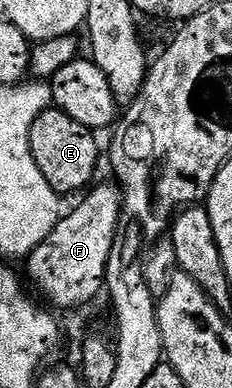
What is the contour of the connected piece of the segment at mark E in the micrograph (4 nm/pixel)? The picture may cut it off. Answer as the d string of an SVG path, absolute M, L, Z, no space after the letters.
M51 109L36 117L30 130L32 153L36 157L36 165L40 165L40 173L44 173L44 181L52 185L59 197L67 197L73 191L85 192L95 182L98 143L94 139L97 139L95 132L80 125L80 121L72 121L72 117L68 117L63 111Z

